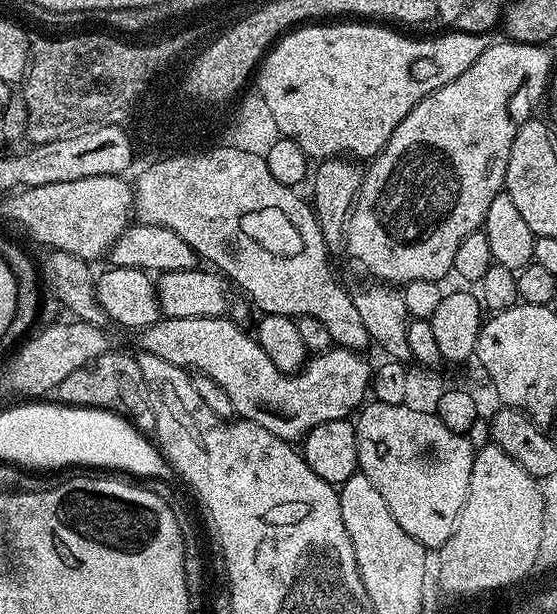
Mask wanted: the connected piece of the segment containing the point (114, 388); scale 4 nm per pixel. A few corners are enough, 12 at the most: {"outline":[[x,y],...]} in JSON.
{"outline":[[110,350],[67,373],[51,395],[155,432],[132,354]]}

